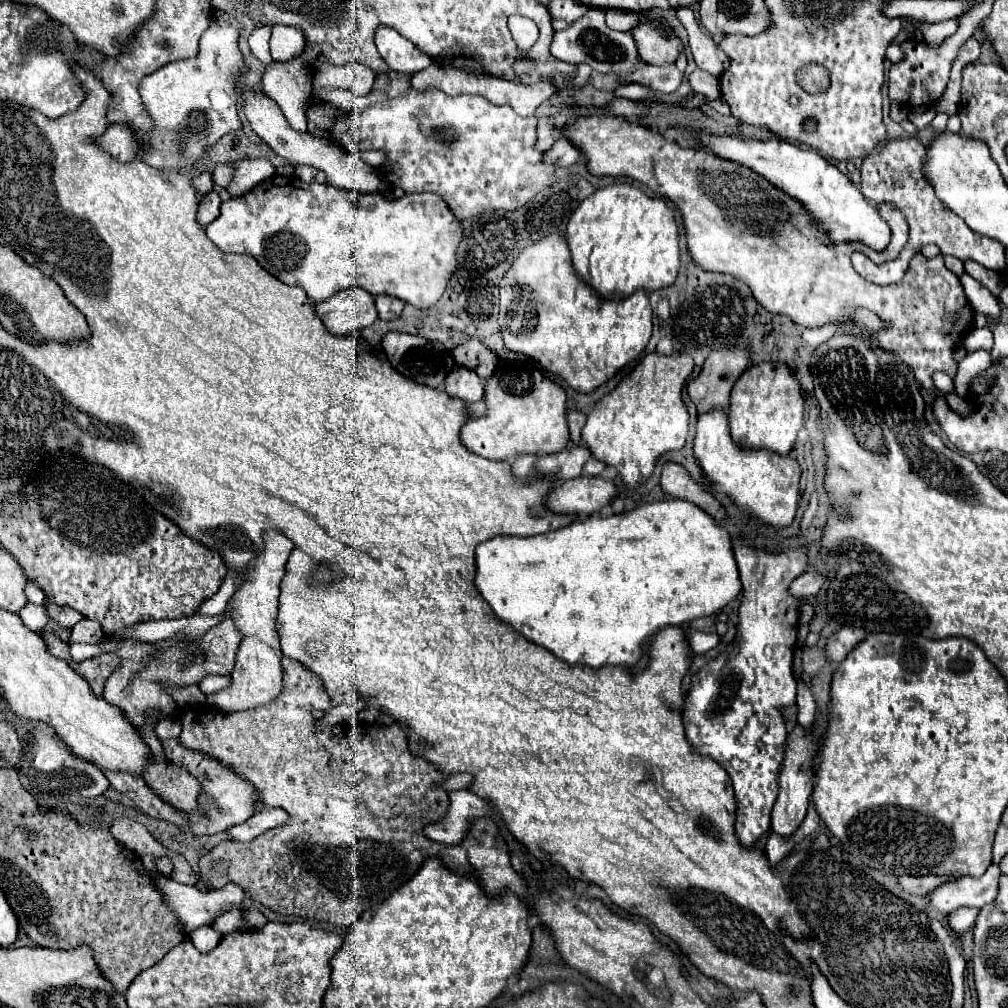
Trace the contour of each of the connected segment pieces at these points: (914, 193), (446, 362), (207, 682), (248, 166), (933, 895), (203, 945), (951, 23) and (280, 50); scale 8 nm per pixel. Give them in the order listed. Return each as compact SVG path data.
M910 138L910 140L890 140L878 152L864 158L864 164L860 168L862 194L874 204L882 204L882 202L896 204L906 214L906 220L910 226L910 240L896 260L880 264L880 266L874 264L872 260L868 260L860 250L856 250L852 254L852 264L854 264L856 272L874 284L900 282L908 270L910 260L916 254L920 254L926 244L938 244L942 248L942 254L952 254L960 260L974 260L998 274L1004 274L1006 258L1004 258L1002 244L974 234L966 226L966 222L962 222L962 218L958 218L942 200L938 200L934 186L924 176L924 160L926 160L924 156L926 156L926 148L920 144L920 140Z
M388 332L382 338L382 350L388 356L390 364L394 366L396 372L400 372L402 376L414 380L416 384L422 386L430 386L430 388L444 388L444 378L446 374L454 368L454 360L450 358L450 350L440 346L436 348L430 340L422 338L422 336L412 336L412 334L402 334L402 332Z
M210 676L210 678L204 678L204 682L202 682L202 684L198 684L198 686L200 686L200 690L202 690L204 694L212 694L212 692L218 692L218 690L226 688L228 684L230 684L230 678Z
M240 160L234 164L236 178L234 186L230 186L230 194L240 196L252 190L258 182L264 182L276 174L274 166L268 160Z
M992 864L982 878L960 878L958 882L946 882L926 894L928 908L940 912L942 916L948 916L962 906L980 910L996 898L998 874L1000 868Z
M200 926L190 934L190 940L198 950L208 952L210 948L214 948L222 940L222 934L212 926Z
M960 18L942 20L942 22L938 22L938 24L920 24L920 22L912 20L912 24L918 26L918 30L924 34L924 40L926 40L930 46L938 46L944 38L952 36L952 34L958 30Z
M276 24L272 28L272 60L288 62L302 54L304 44L304 34L298 28L282 24Z

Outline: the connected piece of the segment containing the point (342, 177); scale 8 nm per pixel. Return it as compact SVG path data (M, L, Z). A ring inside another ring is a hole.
M248 92L246 94L244 112L246 112L246 118L250 120L252 130L274 150L274 154L278 154L280 158L284 158L294 168L296 166L314 166L316 170L324 170L326 172L327 183L332 184L335 188L352 190L353 192L363 194L378 192L380 174L378 174L376 168L368 166L358 156L348 154L340 144L336 144L336 142L332 142L328 138L316 138L310 132L304 132L304 134L296 132L288 124L288 120L284 118L284 114L278 108L278 104L274 100L270 100L266 94Z

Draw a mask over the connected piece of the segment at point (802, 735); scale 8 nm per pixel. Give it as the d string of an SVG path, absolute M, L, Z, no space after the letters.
M796 726L794 732L788 736L786 758L784 758L784 764L782 764L782 770L778 776L780 794L778 794L778 800L772 808L772 832L780 834L782 838L792 838L806 816L810 794L812 794L812 766L810 764L812 764L814 748L816 746L812 744L810 732L800 726Z

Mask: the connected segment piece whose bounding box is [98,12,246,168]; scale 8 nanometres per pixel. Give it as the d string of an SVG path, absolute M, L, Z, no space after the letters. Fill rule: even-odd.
M216 12L210 28L200 38L200 50L196 58L186 58L178 62L170 62L146 76L140 82L142 102L156 124L154 134L136 132L126 124L108 126L106 134L98 138L98 144L110 152L116 160L128 162L134 158L136 144L148 144L148 152L144 160L154 168L190 168L206 148L216 144L224 132L232 132L240 128L240 118L236 112L238 94L236 82L246 72L244 56L238 48L238 34L242 26L230 16Z

